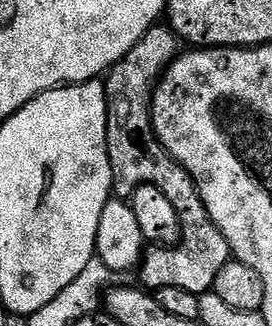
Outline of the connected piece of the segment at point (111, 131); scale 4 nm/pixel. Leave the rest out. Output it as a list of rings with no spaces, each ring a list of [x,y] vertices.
[[[155,23],[142,36],[140,43],[136,43],[136,47],[132,47],[132,51],[128,51],[128,55],[124,55],[124,59],[120,59],[108,70],[104,77],[106,106],[108,107],[108,135],[106,136],[106,142],[108,143],[108,155],[114,168],[115,178],[138,177],[134,179],[141,179],[145,184],[160,187],[160,191],[164,191],[164,195],[168,195],[172,207],[176,207],[176,215],[180,219],[182,237],[178,240],[178,244],[165,247],[150,247],[143,252],[140,262],[140,274],[142,273],[143,281],[141,281],[141,284],[150,291],[157,291],[164,287],[180,287],[183,291],[192,291],[201,295],[213,290],[216,275],[220,275],[224,263],[232,260],[232,254],[228,247],[228,239],[224,239],[220,227],[216,227],[216,223],[212,223],[212,219],[200,199],[198,188],[192,179],[192,175],[188,175],[186,168],[172,159],[170,152],[158,142],[158,137],[154,133],[154,119],[152,116],[154,89],[161,81],[166,66],[171,65],[178,56],[180,56],[180,42],[177,35],[171,31],[169,25]]]

